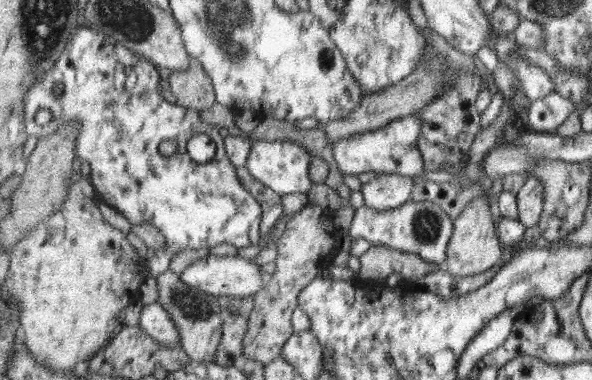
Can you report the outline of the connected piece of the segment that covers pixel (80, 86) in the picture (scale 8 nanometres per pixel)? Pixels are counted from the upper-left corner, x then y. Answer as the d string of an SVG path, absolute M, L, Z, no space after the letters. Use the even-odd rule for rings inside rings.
M83 24L79 31L75 31L74 38L70 39L65 53L53 69L45 78L31 86L25 95L25 124L28 135L40 140L58 131L62 123L72 119L80 123L76 158L83 163L89 163L89 182L99 199L122 213L132 225L149 223L160 229L166 246L163 251L155 252L147 261L147 267L151 267L151 276L154 279L168 271L173 256L184 249L209 250L224 243L237 248L260 244L262 224L261 206L243 188L235 174L235 166L225 157L224 138L217 129L211 133L213 126L205 125L205 122L199 119L195 108L185 108L177 103L172 105L159 94L158 68L153 62L115 43L111 37ZM59 82L63 83L63 94L55 96L51 87ZM41 109L49 109L53 115L53 120L43 126L35 122L35 115ZM200 133L212 134L216 143L214 158L203 165L189 159L185 149L189 137ZM169 139L177 141L177 149L175 153L166 157L159 152L159 145Z

